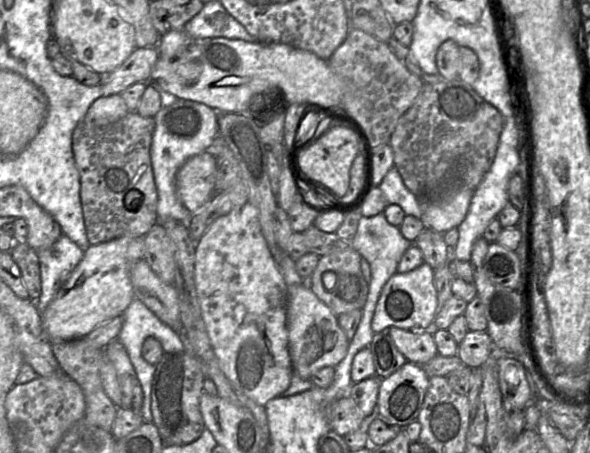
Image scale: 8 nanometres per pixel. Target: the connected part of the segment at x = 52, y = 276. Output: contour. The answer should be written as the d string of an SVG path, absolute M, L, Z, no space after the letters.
M62 234L51 248L38 252L41 275L41 294L35 301L42 314L84 256L84 251Z

